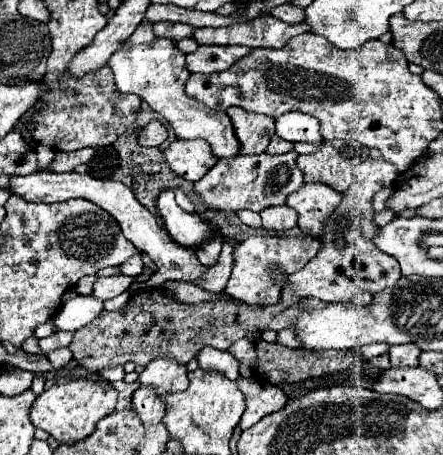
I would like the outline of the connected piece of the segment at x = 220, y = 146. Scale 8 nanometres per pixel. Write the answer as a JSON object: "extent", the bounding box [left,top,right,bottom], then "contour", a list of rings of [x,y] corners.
{"extent":[109,37,241,159],"contour":[[[155,37],[155,41],[149,45],[125,43],[109,59],[109,67],[113,69],[117,89],[121,93],[135,93],[145,103],[149,103],[155,113],[159,113],[167,123],[171,123],[177,139],[201,137],[211,145],[211,153],[217,159],[233,159],[241,155],[239,139],[233,131],[233,123],[229,121],[227,113],[211,111],[209,107],[203,107],[197,99],[191,99],[185,93],[185,83],[191,77],[191,71],[187,71],[185,53],[177,49],[175,41]]]}

